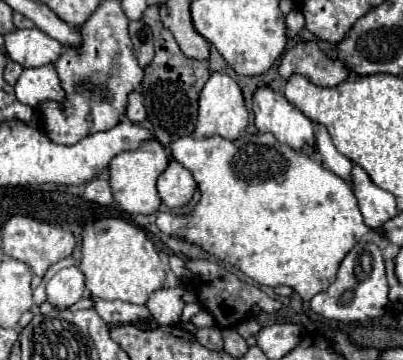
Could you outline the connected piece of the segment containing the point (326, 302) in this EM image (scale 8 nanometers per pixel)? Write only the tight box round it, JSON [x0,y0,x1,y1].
[311,241,387,321]

